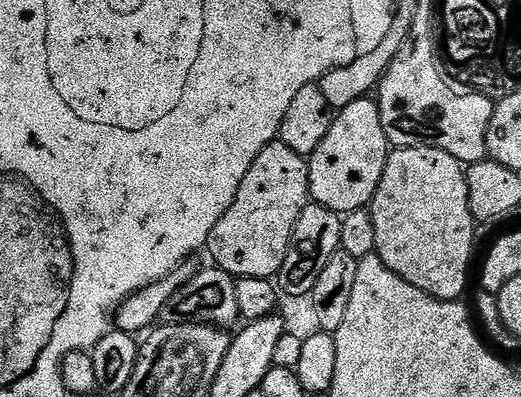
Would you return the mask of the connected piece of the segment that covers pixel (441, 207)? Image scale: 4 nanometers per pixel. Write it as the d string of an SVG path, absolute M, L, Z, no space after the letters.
M428 146L394 148L384 166L384 178L371 198L368 210L376 226L374 251L392 274L400 274L404 282L424 290L437 300L461 301L470 280L470 259L474 256L476 221L468 206L466 168L452 154Z

